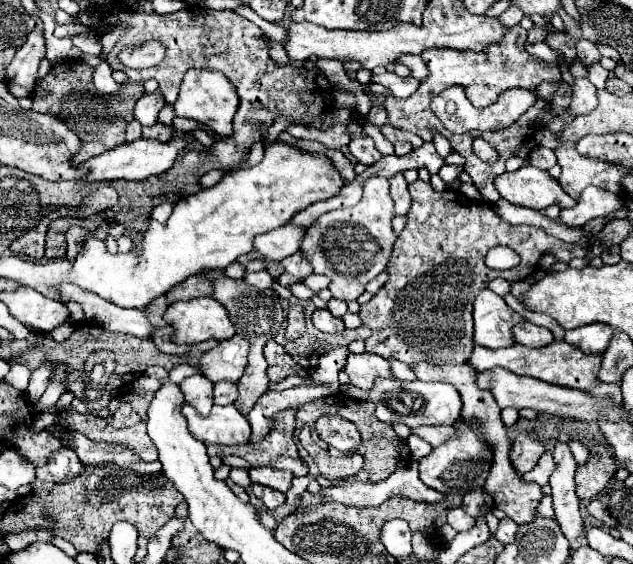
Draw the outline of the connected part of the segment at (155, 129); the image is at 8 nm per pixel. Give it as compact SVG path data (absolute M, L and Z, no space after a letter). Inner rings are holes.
M154 124L152 128L142 128L142 138L158 140L158 142L168 142L172 138L172 130L170 130L170 126Z

